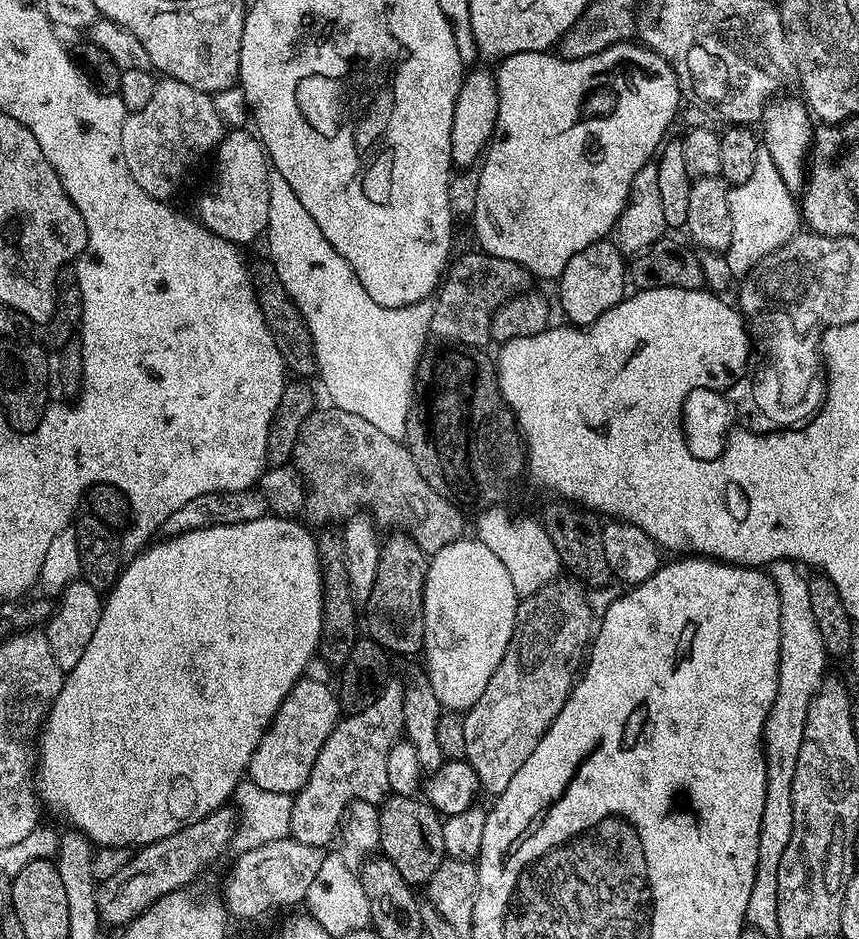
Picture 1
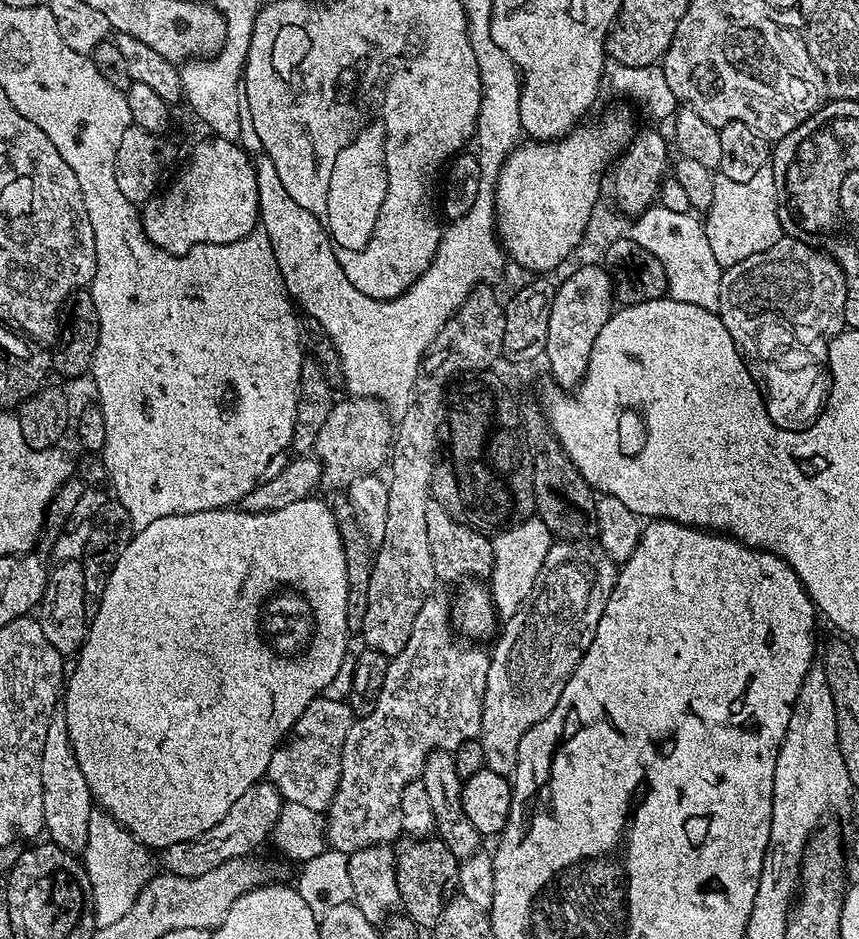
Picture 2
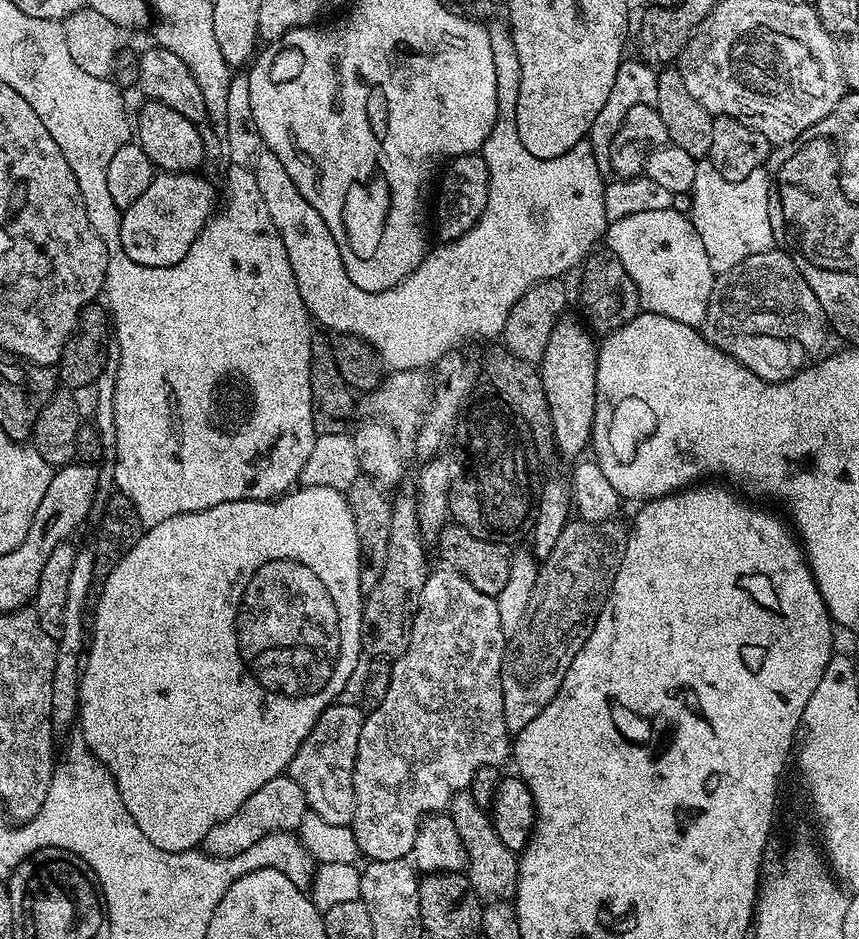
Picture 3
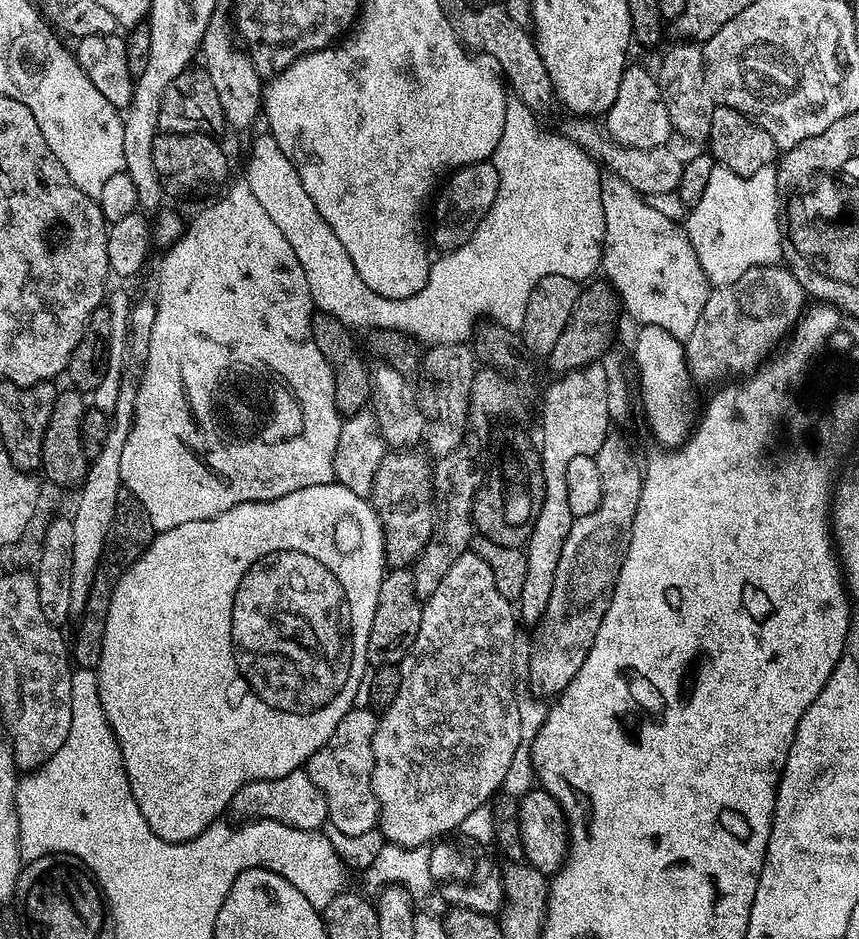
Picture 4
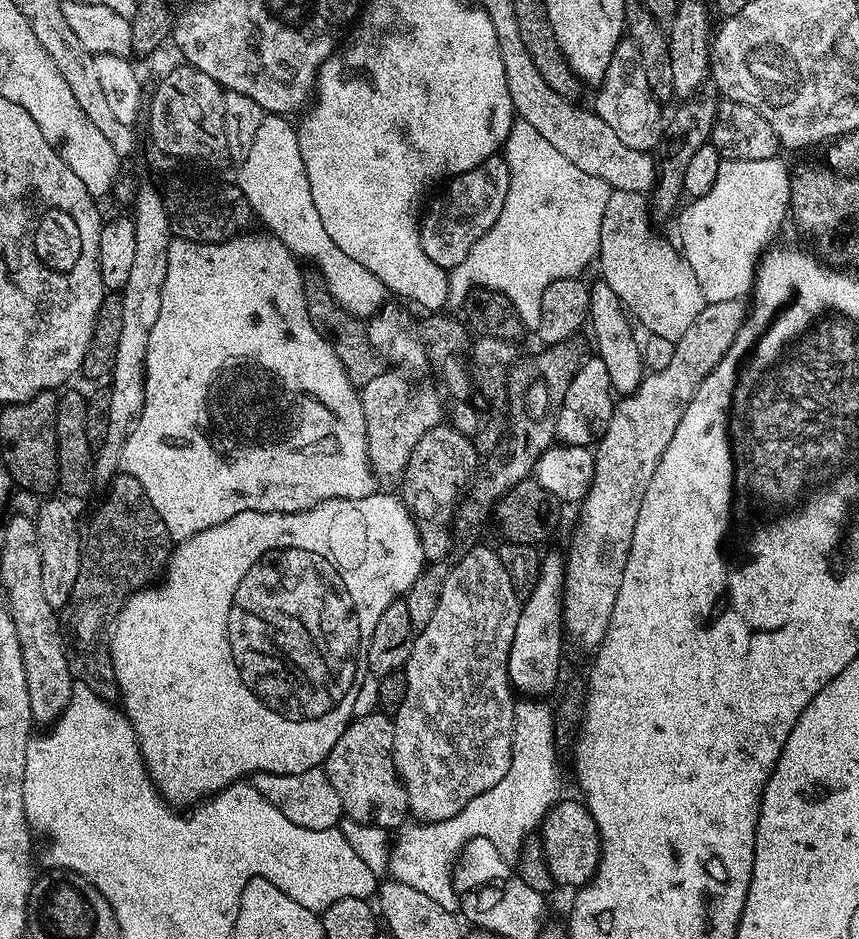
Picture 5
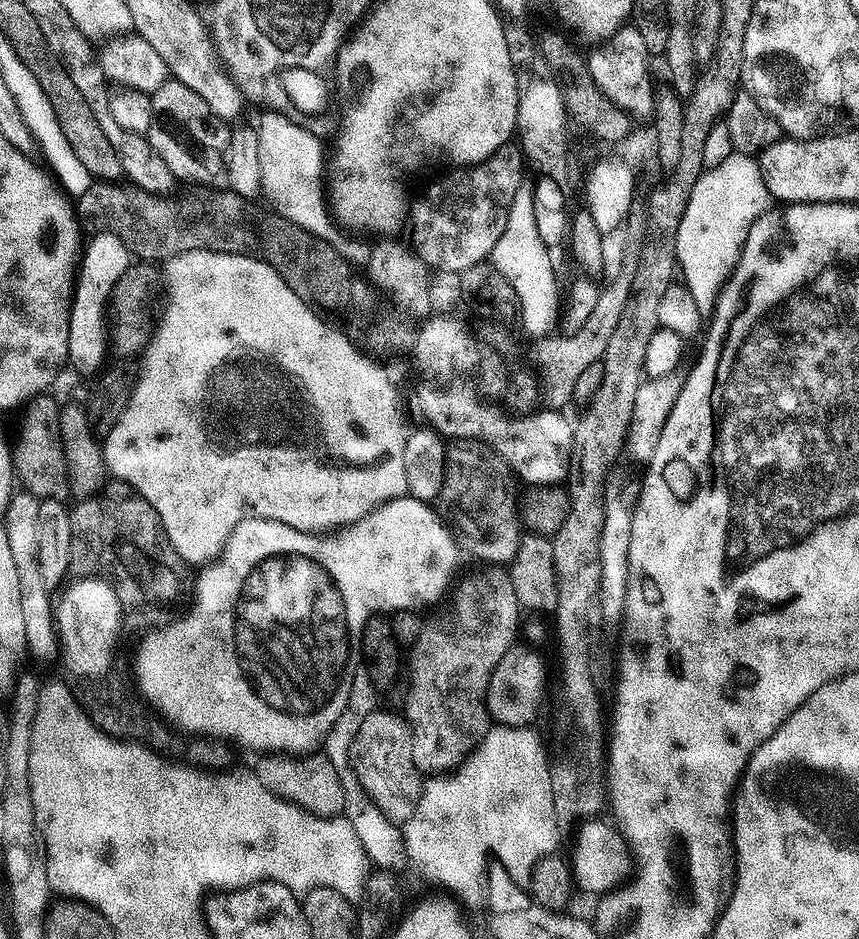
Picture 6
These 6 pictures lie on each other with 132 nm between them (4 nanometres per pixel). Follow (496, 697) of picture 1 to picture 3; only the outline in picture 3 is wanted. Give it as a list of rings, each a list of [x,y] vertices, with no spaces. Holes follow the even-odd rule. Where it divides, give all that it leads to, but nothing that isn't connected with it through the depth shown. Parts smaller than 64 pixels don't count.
[[[579,518],[573,519],[562,530],[554,550],[539,565],[537,584],[530,596],[529,608],[521,629],[507,641],[502,662],[502,702],[506,710],[506,726],[509,733],[521,732],[558,694],[562,686],[562,678],[566,678],[566,670],[570,670],[570,662],[574,662],[574,654],[582,650],[584,643],[594,630],[594,622],[604,609],[606,598],[612,589],[618,566],[624,557],[624,548],[628,545],[626,528],[617,522],[607,524],[591,524]]]

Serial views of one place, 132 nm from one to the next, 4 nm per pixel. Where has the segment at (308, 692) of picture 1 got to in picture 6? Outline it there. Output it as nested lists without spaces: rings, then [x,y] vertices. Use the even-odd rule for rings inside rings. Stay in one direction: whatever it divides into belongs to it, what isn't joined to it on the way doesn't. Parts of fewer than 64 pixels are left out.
[[[387,711],[371,712],[366,722],[358,726],[358,734],[354,734],[354,746],[350,746],[348,762],[362,788],[382,810],[382,814],[402,826],[412,817],[420,801],[422,774],[414,762],[412,727],[399,711]]]

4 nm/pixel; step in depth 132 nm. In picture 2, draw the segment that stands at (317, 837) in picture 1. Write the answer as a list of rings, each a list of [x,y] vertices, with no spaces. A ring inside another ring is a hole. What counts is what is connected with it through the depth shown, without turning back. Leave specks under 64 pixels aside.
[[[433,594],[422,602],[422,610],[418,610],[418,618],[414,618],[414,630],[410,630],[410,639],[406,641],[406,650],[402,650],[388,661],[386,670],[386,682],[382,682],[382,694],[378,694],[378,702],[370,714],[353,719],[350,726],[350,734],[346,734],[346,746],[342,750],[342,770],[338,790],[334,794],[332,804],[326,813],[326,840],[337,852],[357,852],[359,848],[370,848],[373,844],[391,845],[401,839],[404,832],[402,824],[401,801],[402,792],[408,783],[418,780],[424,773],[426,758],[437,750],[441,752],[455,753],[458,746],[462,746],[466,740],[475,740],[479,737],[482,726],[482,710],[484,709],[484,695],[486,694],[486,674],[490,674],[491,655],[479,648],[479,643],[465,642],[463,639],[456,640],[457,633],[454,631],[453,605],[450,600],[439,594]]]

